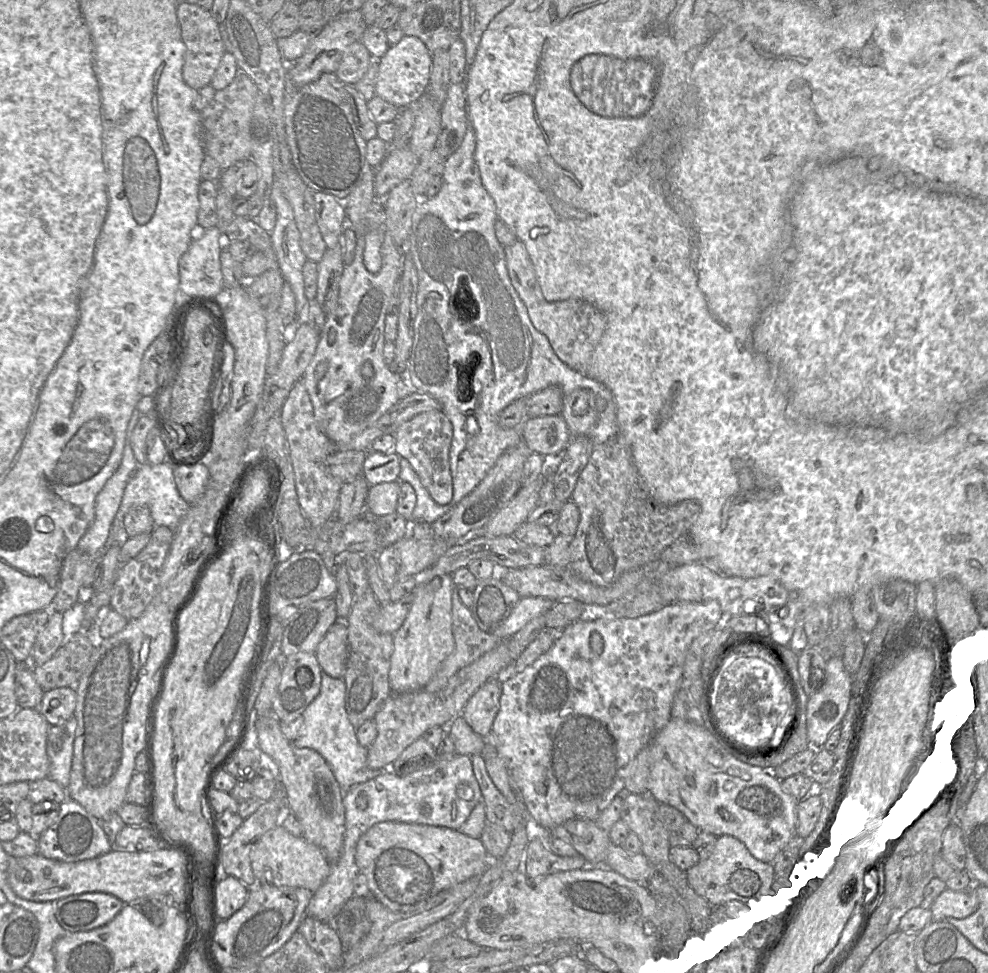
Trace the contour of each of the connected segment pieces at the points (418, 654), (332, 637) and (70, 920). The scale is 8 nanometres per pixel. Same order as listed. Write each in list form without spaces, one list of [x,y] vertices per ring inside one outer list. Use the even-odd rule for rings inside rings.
[[[443,574],[420,580],[413,591],[413,602],[402,626],[393,634],[393,653],[389,683],[392,692],[406,693],[424,689],[439,665],[452,654],[452,575]]]
[[[337,620],[315,650],[323,672],[332,678],[342,678],[348,658],[348,630],[345,621]]]
[[[83,893],[58,900],[55,915],[67,932],[90,931],[109,923],[124,904],[108,893]]]

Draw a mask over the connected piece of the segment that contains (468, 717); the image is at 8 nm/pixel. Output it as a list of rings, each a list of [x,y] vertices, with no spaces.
[[[503,677],[486,681],[468,700],[462,717],[475,733],[488,738],[500,706]]]

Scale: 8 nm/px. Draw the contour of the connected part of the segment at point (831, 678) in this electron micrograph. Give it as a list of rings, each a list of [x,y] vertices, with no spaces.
[[[828,657],[826,681],[814,698],[809,698],[808,720],[811,747],[825,746],[848,709],[852,696],[852,677],[846,671],[842,657]]]

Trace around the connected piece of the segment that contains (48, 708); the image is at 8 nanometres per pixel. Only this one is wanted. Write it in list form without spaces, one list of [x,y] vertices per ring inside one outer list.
[[[72,687],[55,688],[43,693],[39,713],[50,726],[60,725],[73,717],[76,691]]]

